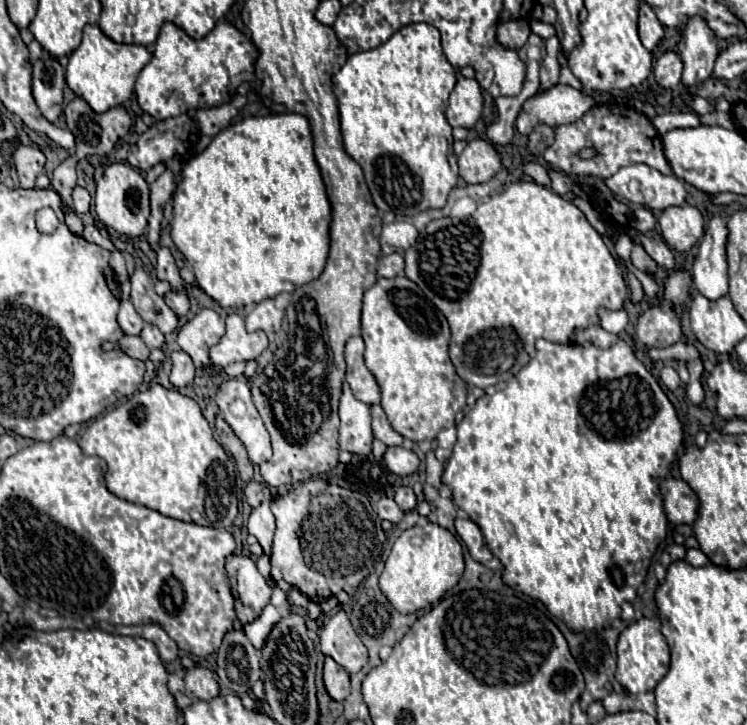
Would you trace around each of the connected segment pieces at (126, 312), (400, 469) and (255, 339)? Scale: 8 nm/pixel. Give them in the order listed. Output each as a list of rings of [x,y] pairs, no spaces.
[[[122,301],[117,317],[118,323],[123,332],[127,335],[140,335],[144,321],[136,312],[132,301]]]
[[[388,447],[388,453],[384,455],[384,461],[388,461],[388,469],[396,475],[412,475],[418,471],[418,455],[412,449],[406,447]]]
[[[232,313],[226,317],[224,337],[220,339],[220,343],[216,343],[210,349],[210,359],[218,367],[226,367],[238,361],[248,363],[248,361],[256,361],[266,347],[268,347],[266,333],[264,331],[248,333],[244,327],[244,319]]]

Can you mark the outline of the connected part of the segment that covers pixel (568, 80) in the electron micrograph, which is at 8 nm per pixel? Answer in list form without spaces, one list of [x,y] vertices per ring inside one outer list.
[[[566,65],[560,66],[560,83],[570,85],[578,90],[583,89],[581,82],[573,75],[570,68]]]

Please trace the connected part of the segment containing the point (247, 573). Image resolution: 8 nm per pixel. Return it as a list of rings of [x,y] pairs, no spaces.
[[[230,555],[225,569],[236,599],[236,615],[242,625],[258,619],[264,607],[270,603],[272,585],[260,575],[256,563],[244,555]]]

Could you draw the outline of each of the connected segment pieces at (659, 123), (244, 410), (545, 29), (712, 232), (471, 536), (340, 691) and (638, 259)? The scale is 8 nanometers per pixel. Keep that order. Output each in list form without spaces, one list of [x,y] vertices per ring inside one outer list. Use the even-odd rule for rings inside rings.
[[[662,113],[652,119],[652,125],[660,135],[664,135],[666,131],[676,127],[698,127],[698,115],[696,113]]]
[[[228,379],[220,385],[216,403],[224,421],[244,443],[252,465],[260,465],[272,457],[270,435],[252,403],[250,387],[242,379]]]
[[[534,21],[530,22],[530,28],[533,33],[541,37],[543,40],[548,39],[549,37],[556,34],[555,27],[551,24],[544,23],[543,21]]]
[[[714,215],[708,229],[698,243],[692,279],[696,289],[708,297],[718,299],[728,293],[728,265],[726,265],[726,243],[728,243],[728,215]]]
[[[458,517],[456,519],[456,531],[464,539],[464,543],[466,543],[466,547],[468,547],[474,561],[486,563],[486,561],[492,559],[492,551],[486,547],[486,543],[482,539],[482,531],[474,521]]]
[[[332,657],[324,661],[324,687],[334,701],[344,701],[350,693],[350,677]]]
[[[634,243],[634,247],[632,247],[632,263],[634,263],[634,267],[636,267],[638,271],[648,273],[648,275],[654,275],[656,269],[658,269],[656,261],[654,261],[652,257],[648,257],[648,253],[646,253],[646,251],[642,249],[642,245],[638,245],[638,243]]]

